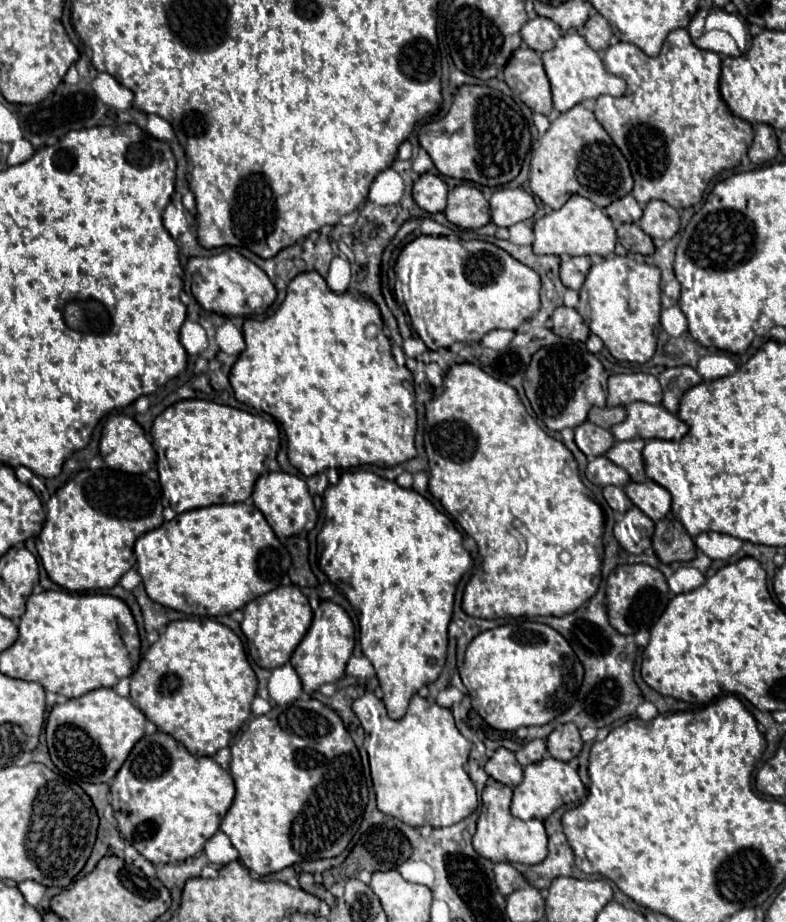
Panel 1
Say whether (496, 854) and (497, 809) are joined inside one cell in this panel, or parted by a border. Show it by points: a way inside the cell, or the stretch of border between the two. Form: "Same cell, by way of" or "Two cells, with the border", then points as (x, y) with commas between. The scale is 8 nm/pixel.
Same cell, by way of (493, 850), (497, 832)

